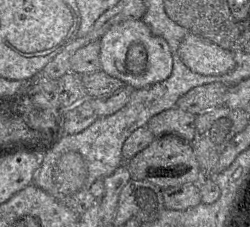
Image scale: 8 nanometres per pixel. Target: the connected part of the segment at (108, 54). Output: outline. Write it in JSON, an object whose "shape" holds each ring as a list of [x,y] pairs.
{"shape":[[[142,19],[113,25],[99,41],[101,70],[123,81],[126,87],[141,89],[166,80],[173,72],[172,52],[167,41],[155,35]]]}

